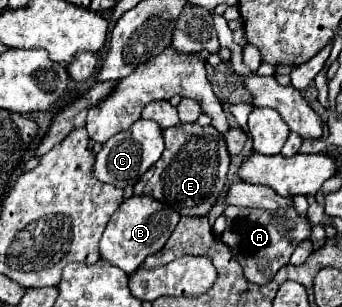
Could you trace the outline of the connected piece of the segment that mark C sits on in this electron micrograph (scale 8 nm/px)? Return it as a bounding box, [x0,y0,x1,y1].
[94,119,164,189]

